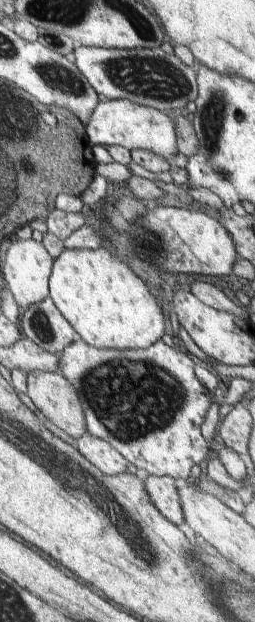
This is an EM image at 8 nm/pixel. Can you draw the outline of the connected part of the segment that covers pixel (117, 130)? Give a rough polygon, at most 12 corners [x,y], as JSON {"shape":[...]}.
{"shape":[[102,99],[85,131],[91,145],[179,151],[169,112]]}

